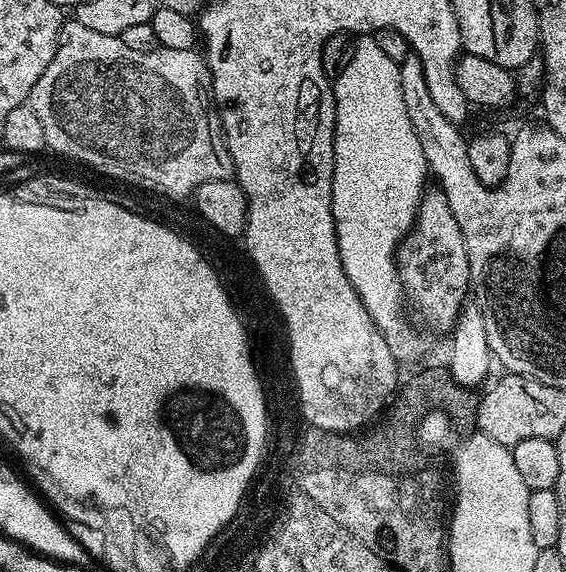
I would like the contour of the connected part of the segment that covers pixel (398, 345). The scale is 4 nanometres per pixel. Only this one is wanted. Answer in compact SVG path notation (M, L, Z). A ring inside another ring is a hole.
M364 36L356 42L350 64L346 65L342 73L334 78L334 93L336 95L336 139L334 140L334 168L333 168L333 194L332 208L333 218L336 221L337 228L337 246L338 252L341 254L342 268L349 278L350 284L357 290L358 296L362 300L362 304L369 310L370 316L373 318L374 324L381 330L382 336L390 346L390 350L397 362L405 364L412 362L424 350L424 338L404 319L404 306L406 310L405 289L401 285L400 274L397 270L396 253L397 246L407 236L408 231L416 222L416 214L419 212L419 206L424 199L426 183L429 181L430 171L426 156L422 156L422 144L418 144L418 135L414 132L414 124L410 124L410 116L406 113L406 103L402 100L402 80L400 79L400 63L390 60L390 56L386 56L386 52L382 52L382 48L378 48L375 37Z

